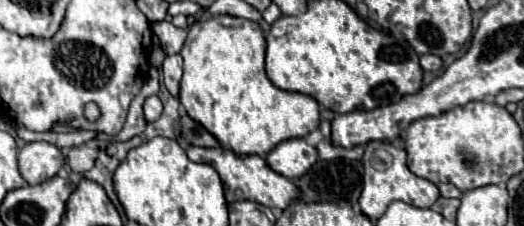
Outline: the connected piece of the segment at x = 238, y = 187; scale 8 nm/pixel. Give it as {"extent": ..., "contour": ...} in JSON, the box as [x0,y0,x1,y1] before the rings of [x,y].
{"extent":[187,146,297,208],"contour":[[[191,146],[187,150],[187,156],[193,160],[193,162],[205,162],[209,166],[213,166],[217,170],[217,174],[221,176],[223,180],[223,186],[225,186],[225,198],[227,202],[237,202],[237,200],[251,200],[251,202],[257,202],[257,204],[263,204],[267,208],[287,208],[293,200],[297,200],[297,184],[287,180],[287,178],[281,178],[281,174],[273,174],[273,170],[269,170],[269,166],[265,166],[265,158],[263,156],[245,156],[245,158],[239,158],[235,156],[229,148],[223,148],[223,146],[215,146],[215,148],[197,148],[197,146]]]}

